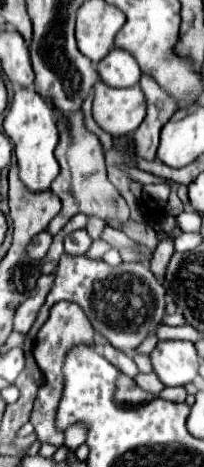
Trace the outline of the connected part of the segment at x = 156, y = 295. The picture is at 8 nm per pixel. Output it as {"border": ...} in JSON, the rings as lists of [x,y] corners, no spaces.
{"border":[[[64,253],[56,267],[56,279],[52,289],[42,305],[32,329],[26,333],[22,343],[22,351],[30,353],[34,347],[34,337],[42,323],[48,319],[48,311],[58,301],[74,301],[80,303],[84,313],[88,315],[92,327],[102,333],[116,349],[124,353],[132,353],[160,323],[164,315],[164,287],[152,275],[150,267],[142,263],[120,263],[118,267],[110,267],[102,259],[90,259],[86,255],[70,255]]]}

